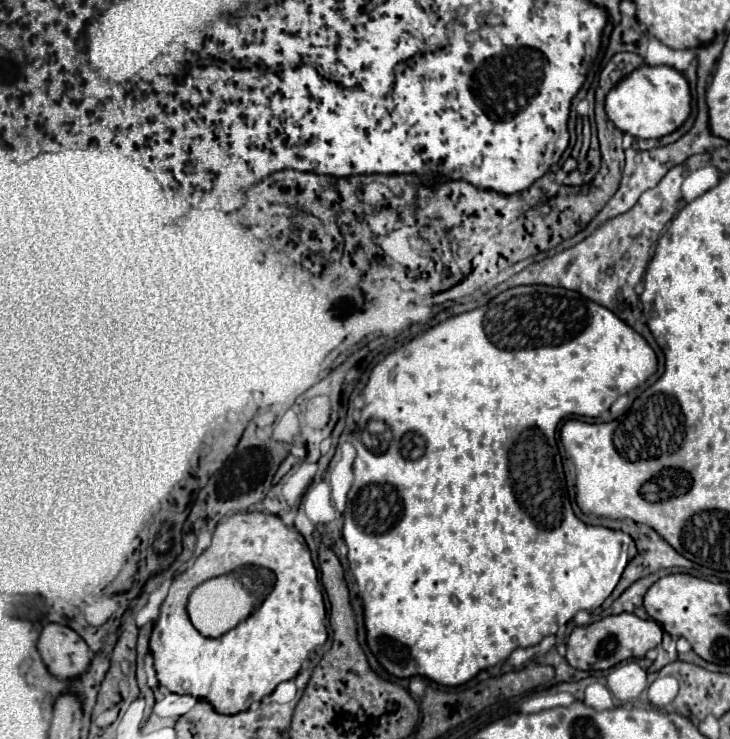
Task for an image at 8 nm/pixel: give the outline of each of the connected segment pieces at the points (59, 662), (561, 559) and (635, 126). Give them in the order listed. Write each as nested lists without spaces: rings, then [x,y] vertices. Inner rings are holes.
[[[46,624],[40,638],[38,650],[54,678],[74,678],[82,674],[90,664],[88,644],[68,626]]]
[[[516,286],[486,306],[476,310],[452,316],[428,332],[416,336],[396,352],[388,354],[382,362],[374,366],[368,378],[368,400],[366,388],[362,392],[364,408],[362,416],[366,420],[382,420],[392,430],[392,440],[384,452],[374,454],[360,440],[354,442],[358,454],[354,460],[354,484],[348,492],[348,506],[344,512],[344,542],[348,546],[348,564],[350,572],[356,578],[360,596],[364,600],[364,620],[368,630],[368,646],[378,662],[398,678],[426,676],[444,686],[460,686],[476,676],[480,670],[496,666],[500,660],[498,648],[516,648],[516,646],[536,646],[548,634],[556,634],[558,626],[566,624],[576,616],[578,610],[598,608],[616,588],[624,569],[637,554],[637,548],[628,534],[620,530],[610,530],[604,526],[584,524],[572,510],[566,480],[562,470],[562,460],[556,444],[556,428],[564,416],[588,416],[596,418],[606,412],[620,394],[628,394],[636,386],[644,384],[658,370],[656,352],[648,342],[622,322],[612,310],[580,296],[578,292],[554,286]],[[478,640],[502,640],[490,644],[488,648],[478,646]]]
[[[640,66],[608,92],[606,114],[618,130],[634,138],[662,138],[682,126],[690,114],[688,82],[670,66]]]

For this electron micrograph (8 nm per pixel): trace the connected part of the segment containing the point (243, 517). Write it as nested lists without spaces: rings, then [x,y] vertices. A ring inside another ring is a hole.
[[[262,512],[232,514],[220,522],[210,548],[196,558],[192,568],[174,580],[162,602],[160,618],[150,636],[150,652],[160,686],[174,694],[190,694],[206,700],[218,714],[234,716],[244,712],[250,702],[270,696],[280,682],[296,678],[308,654],[328,638],[318,575],[304,538],[292,526],[282,524],[278,516]],[[248,564],[270,568],[276,574],[274,592],[262,602],[262,608],[254,610],[248,620],[240,622],[222,638],[202,638],[192,620],[188,620],[186,606],[192,588],[212,576],[230,574]]]

